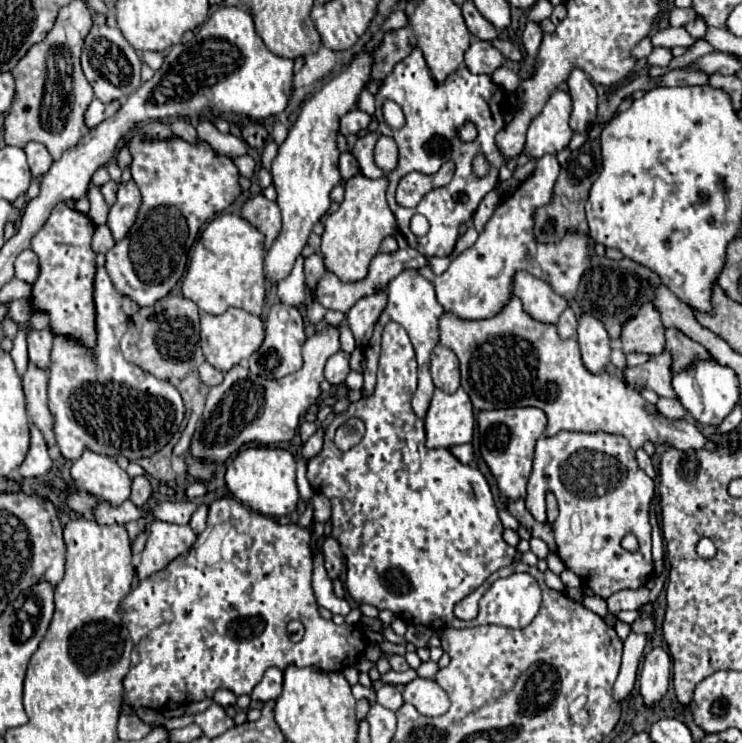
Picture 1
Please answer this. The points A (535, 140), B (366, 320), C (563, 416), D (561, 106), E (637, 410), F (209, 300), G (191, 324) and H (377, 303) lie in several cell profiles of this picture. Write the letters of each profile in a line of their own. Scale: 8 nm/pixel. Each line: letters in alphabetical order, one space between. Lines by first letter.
A D
B H
C E
F
G

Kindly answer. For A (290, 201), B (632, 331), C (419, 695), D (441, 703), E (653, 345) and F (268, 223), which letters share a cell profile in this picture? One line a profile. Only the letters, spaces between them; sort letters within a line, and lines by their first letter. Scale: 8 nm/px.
A
B E
C D
F

